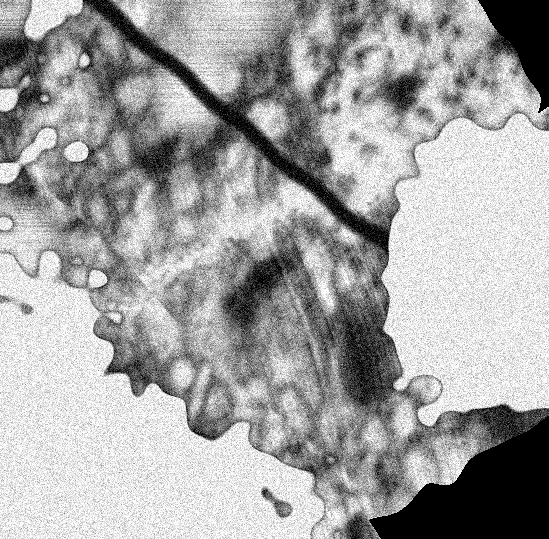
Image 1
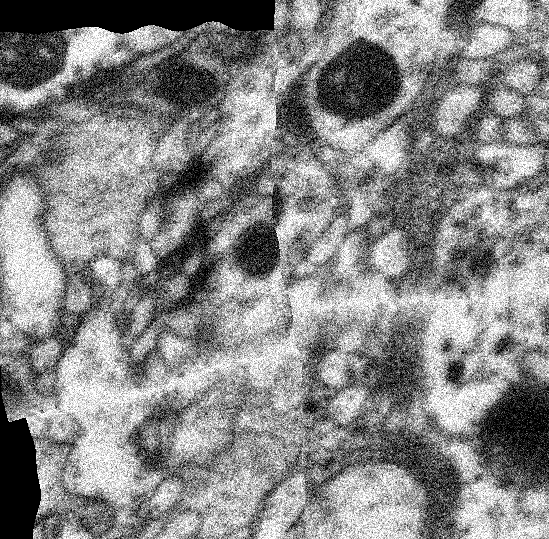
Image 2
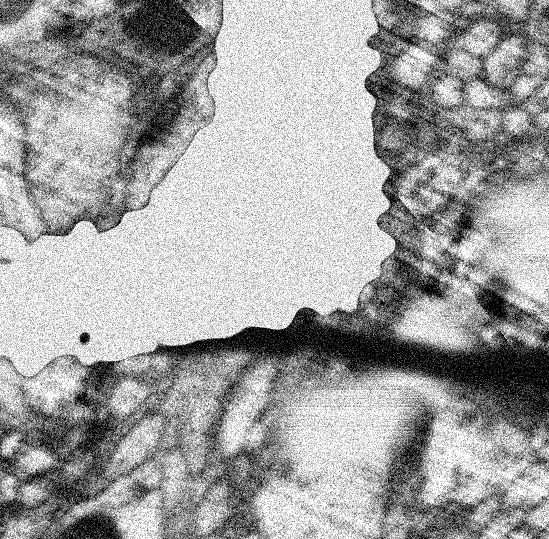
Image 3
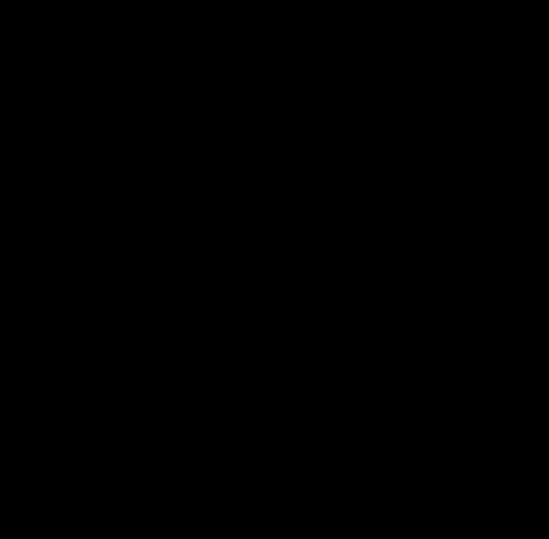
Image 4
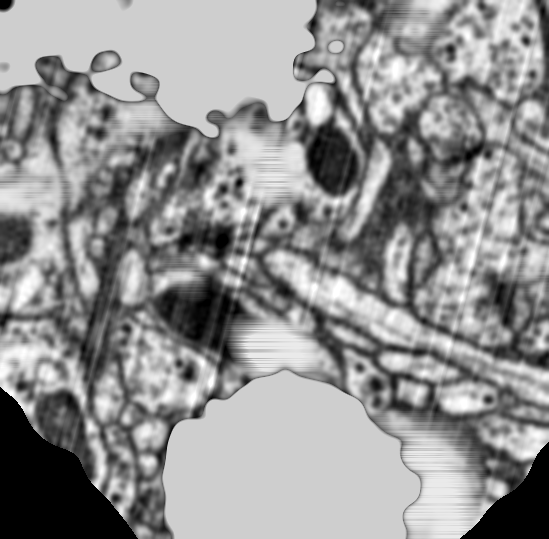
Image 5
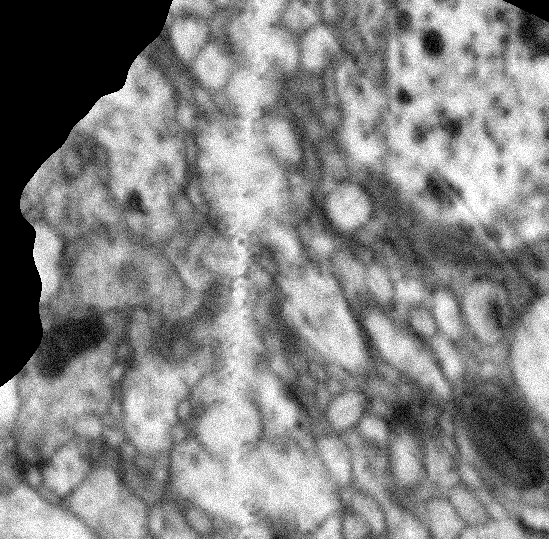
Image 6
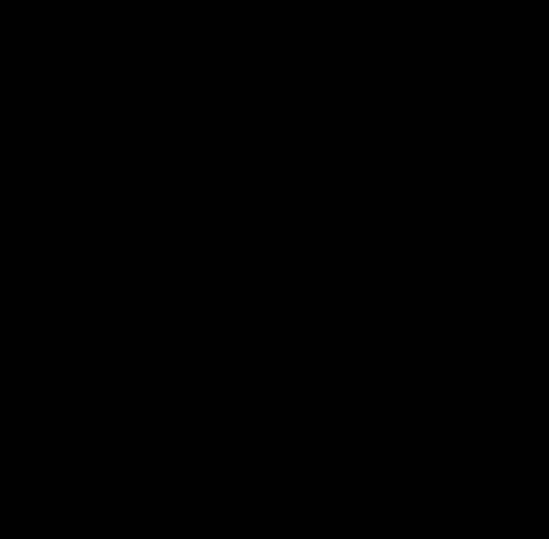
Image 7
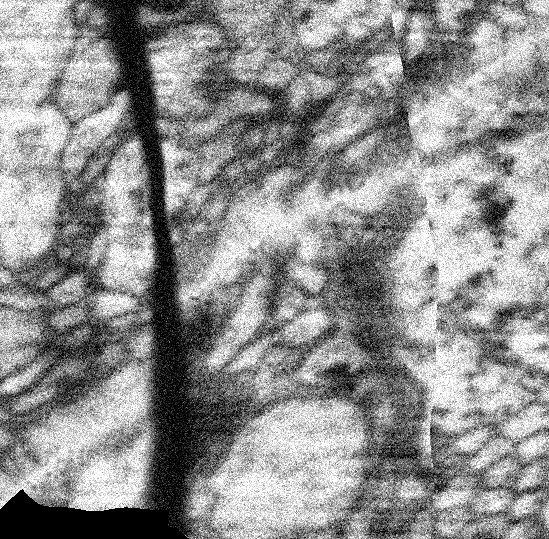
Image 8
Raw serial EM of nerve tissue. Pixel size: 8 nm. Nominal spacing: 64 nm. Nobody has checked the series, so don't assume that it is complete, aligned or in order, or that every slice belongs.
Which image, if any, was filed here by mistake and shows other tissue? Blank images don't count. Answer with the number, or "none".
5

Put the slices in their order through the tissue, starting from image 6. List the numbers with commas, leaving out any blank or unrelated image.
6, 8, 1, 3, 2

